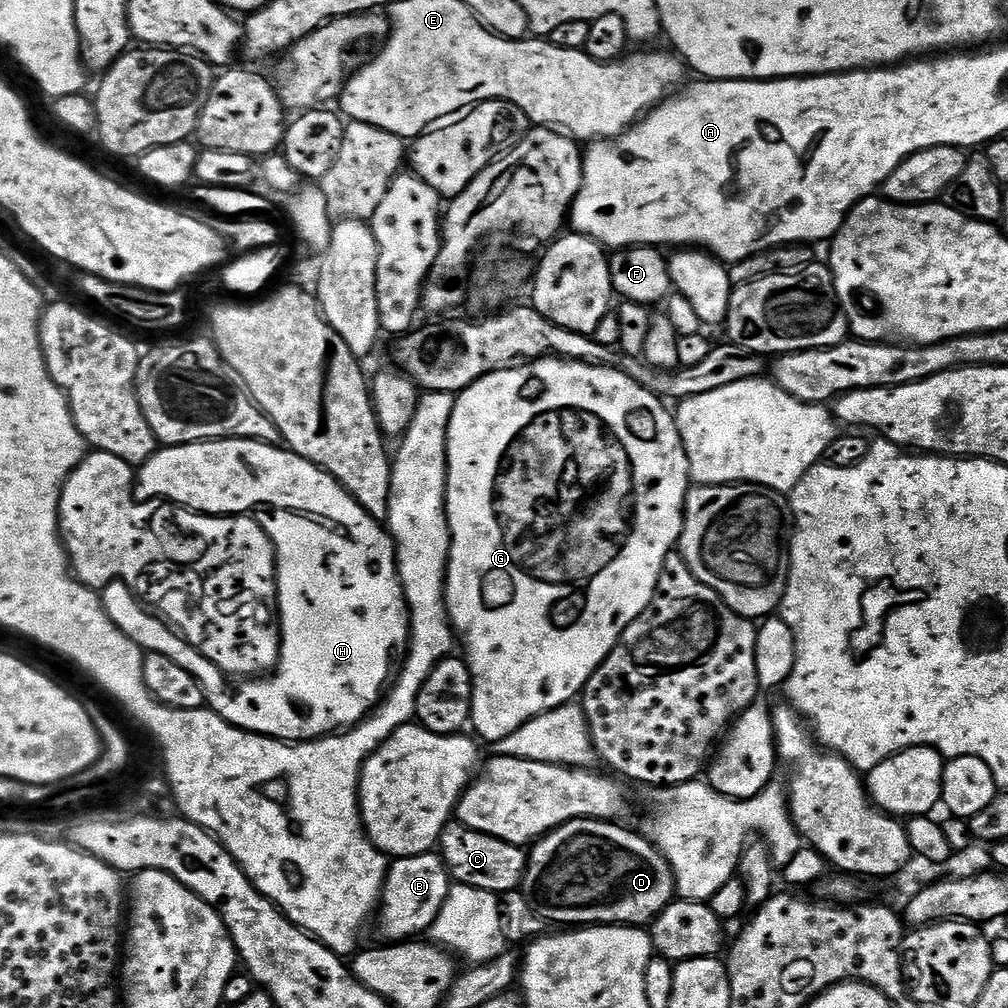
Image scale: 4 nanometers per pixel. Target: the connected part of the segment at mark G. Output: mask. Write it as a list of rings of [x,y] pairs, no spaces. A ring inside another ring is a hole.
[[[545,356],[543,360],[529,360],[519,366],[503,368],[497,372],[486,374],[478,378],[466,390],[462,390],[456,396],[454,414],[450,418],[448,427],[448,493],[446,494],[446,510],[448,511],[448,525],[452,535],[452,545],[448,555],[448,577],[444,583],[444,601],[448,607],[448,618],[452,622],[455,635],[464,643],[463,655],[468,662],[468,669],[472,675],[472,719],[470,728],[481,741],[493,740],[499,742],[505,740],[514,730],[518,730],[526,722],[546,714],[550,710],[560,708],[563,704],[571,704],[583,693],[584,688],[590,682],[590,678],[602,666],[602,662],[614,650],[614,646],[620,641],[620,635],[646,610],[646,606],[654,598],[654,590],[658,586],[658,578],[662,574],[662,566],[666,558],[679,545],[682,526],[684,525],[684,503],[688,497],[690,477],[688,474],[688,459],[682,438],[678,434],[675,415],[670,411],[669,405],[661,397],[654,395],[649,388],[643,388],[634,378],[630,378],[619,367],[606,364],[583,364],[577,360],[561,360],[558,356]]]

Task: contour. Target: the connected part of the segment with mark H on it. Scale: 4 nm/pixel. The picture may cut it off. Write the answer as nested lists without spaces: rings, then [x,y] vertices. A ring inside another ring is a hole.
[[[207,440],[201,444],[174,444],[161,447],[147,462],[139,465],[134,476],[134,492],[141,501],[163,498],[167,503],[189,508],[192,512],[202,512],[206,516],[254,514],[254,519],[262,525],[268,537],[271,538],[272,550],[276,553],[276,574],[279,584],[278,612],[281,617],[292,616],[292,652],[281,651],[280,661],[276,663],[274,671],[263,678],[244,678],[239,682],[230,682],[229,677],[222,674],[218,666],[214,666],[214,662],[201,656],[197,648],[192,647],[183,636],[177,634],[173,629],[172,633],[154,613],[147,612],[136,601],[137,593],[129,585],[123,582],[113,582],[102,589],[99,598],[110,622],[114,622],[114,626],[118,626],[118,630],[122,630],[122,634],[126,634],[126,638],[130,638],[130,642],[134,642],[145,653],[166,654],[166,658],[178,662],[178,666],[182,666],[182,670],[190,670],[190,674],[194,674],[194,678],[202,686],[207,707],[211,708],[213,712],[217,712],[223,720],[230,722],[243,732],[255,732],[258,736],[270,736],[274,740],[285,742],[321,740],[323,736],[331,736],[341,730],[351,728],[353,724],[359,724],[380,703],[398,665],[406,656],[408,639],[412,636],[408,603],[404,597],[404,583],[400,581],[400,575],[396,569],[396,544],[387,527],[381,521],[374,519],[329,472],[322,470],[314,462],[302,458],[298,453],[284,446],[264,444],[261,440]]]

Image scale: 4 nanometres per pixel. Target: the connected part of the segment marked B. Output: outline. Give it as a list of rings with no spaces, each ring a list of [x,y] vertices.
[[[435,851],[393,859],[388,865],[388,877],[384,879],[384,892],[378,905],[378,920],[380,916],[380,932],[384,935],[383,939],[388,942],[408,942],[419,937],[416,936],[419,932],[427,933],[432,927],[434,918],[438,918],[449,891],[448,867],[444,864],[444,857]]]

